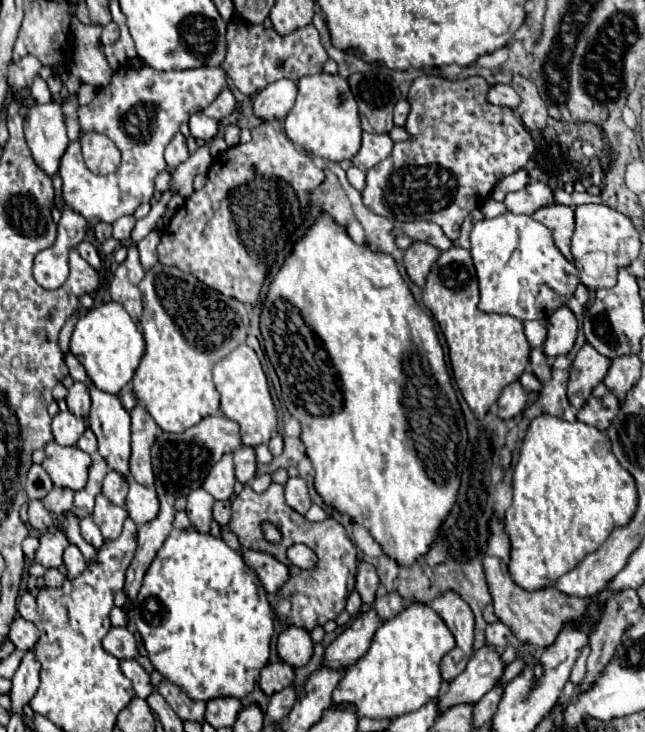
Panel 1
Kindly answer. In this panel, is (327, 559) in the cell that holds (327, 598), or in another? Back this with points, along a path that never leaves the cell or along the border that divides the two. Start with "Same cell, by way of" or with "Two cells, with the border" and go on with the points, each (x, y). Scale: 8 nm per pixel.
Same cell, by way of (331, 584)

